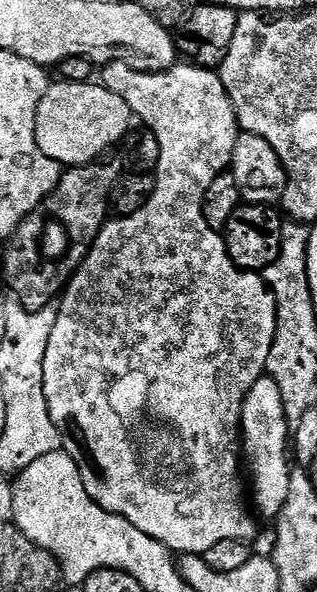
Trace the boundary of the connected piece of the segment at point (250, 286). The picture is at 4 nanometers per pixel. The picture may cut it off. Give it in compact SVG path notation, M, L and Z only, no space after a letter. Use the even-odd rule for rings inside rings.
M114 61L104 64L104 66L100 68L100 86L107 88L109 91L114 91L119 97L123 97L123 101L129 106L130 112L132 112L136 118L138 115L138 117L145 122L142 124L144 124L148 130L153 131L155 137L158 138L159 163L155 172L153 192L147 201L147 205L143 205L143 209L139 209L139 213L117 217L112 221L106 222L105 226L101 228L99 237L93 242L93 247L89 251L89 256L81 263L80 269L73 274L72 279L69 280L67 286L64 288L63 294L59 299L59 306L57 307L55 329L51 329L51 341L47 341L47 357L43 357L43 389L47 397L51 421L55 421L55 425L61 431L63 450L65 450L79 465L81 476L83 477L83 485L87 489L89 496L91 496L91 498L103 509L107 509L111 513L115 513L119 517L131 521L131 525L135 525L135 529L143 529L143 533L147 533L147 537L159 541L165 547L169 548L170 551L180 553L181 555L200 555L203 557L207 553L207 549L219 545L219 541L243 541L244 543L252 544L254 542L253 538L257 535L258 520L255 518L246 496L245 499L241 496L241 475L243 479L243 447L239 442L241 438L241 410L243 409L243 400L247 397L247 393L251 393L251 385L255 385L255 381L259 381L266 374L265 366L267 365L267 357L271 353L271 345L275 341L277 306L275 305L275 297L268 285L265 284L264 278L262 278L258 272L243 271L241 268L234 265L225 248L222 232L211 229L211 225L207 225L207 221L203 217L203 197L207 193L208 187L211 186L211 181L215 181L215 177L219 177L223 174L233 161L233 150L235 149L235 141L239 134L237 113L233 108L233 103L229 99L229 95L225 91L221 76L216 70L196 65L181 66L182 65L174 65L167 71L137 71L131 65Z

